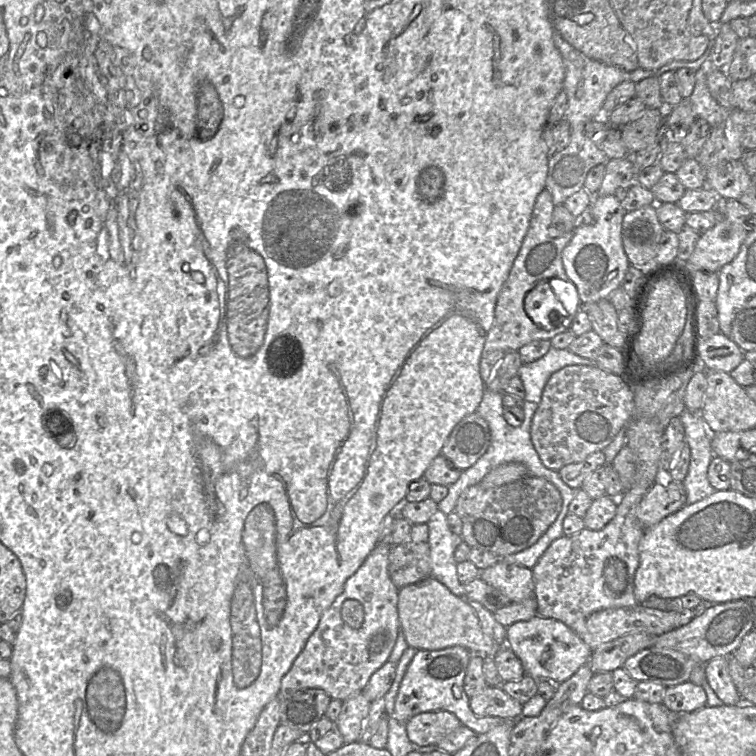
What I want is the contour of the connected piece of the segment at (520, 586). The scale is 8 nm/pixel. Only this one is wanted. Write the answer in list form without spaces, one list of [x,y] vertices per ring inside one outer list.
[[[499,560],[493,566],[480,571],[480,578],[498,589],[510,603],[519,603],[535,597],[533,573],[529,568]]]

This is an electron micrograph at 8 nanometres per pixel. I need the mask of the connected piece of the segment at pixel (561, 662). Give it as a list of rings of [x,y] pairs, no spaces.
[[[539,615],[507,627],[507,646],[519,658],[526,674],[536,681],[547,679],[556,685],[568,680],[581,666],[587,664],[592,652],[566,624]]]

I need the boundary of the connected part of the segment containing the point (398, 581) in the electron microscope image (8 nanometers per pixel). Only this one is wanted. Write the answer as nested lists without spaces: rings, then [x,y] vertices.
[[[427,524],[413,525],[404,543],[391,546],[388,571],[392,582],[399,590],[431,577]]]

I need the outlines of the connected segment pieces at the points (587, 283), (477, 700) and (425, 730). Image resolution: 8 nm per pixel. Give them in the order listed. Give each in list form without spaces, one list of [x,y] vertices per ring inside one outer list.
[[[592,195],[590,212],[593,217],[593,223],[576,227],[572,239],[562,251],[562,263],[565,273],[575,284],[581,304],[608,298],[613,290],[621,286],[630,265],[622,242],[622,221],[626,211],[623,209],[620,201],[615,195]]]
[[[487,686],[480,694],[470,698],[470,708],[479,717],[515,719],[522,717],[522,704],[506,694],[501,687]]]
[[[447,711],[420,713],[406,722],[408,739],[415,745],[428,746],[437,743],[454,732],[462,724]]]

